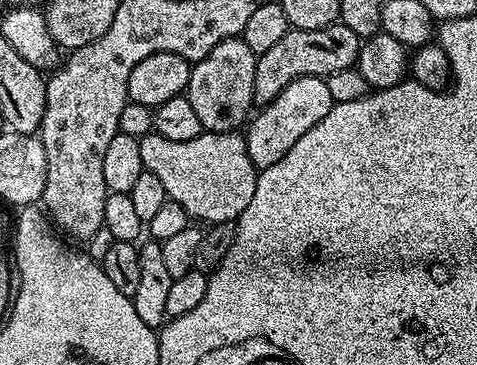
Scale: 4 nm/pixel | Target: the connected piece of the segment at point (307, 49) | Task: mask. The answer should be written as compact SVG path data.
M334 22L325 31L296 31L288 29L281 41L276 41L266 53L257 57L255 65L255 103L262 105L273 101L285 85L301 77L322 79L356 66L361 37L341 22Z

